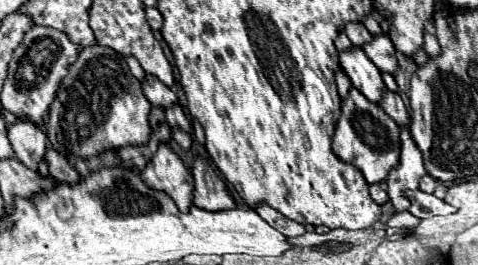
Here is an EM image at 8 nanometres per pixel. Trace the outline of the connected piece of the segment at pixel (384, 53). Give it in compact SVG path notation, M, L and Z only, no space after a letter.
M379 35L375 37L371 43L367 43L363 47L363 51L369 55L369 59L387 73L395 73L397 71L397 57L395 57L395 47L391 43L391 39L387 35Z

